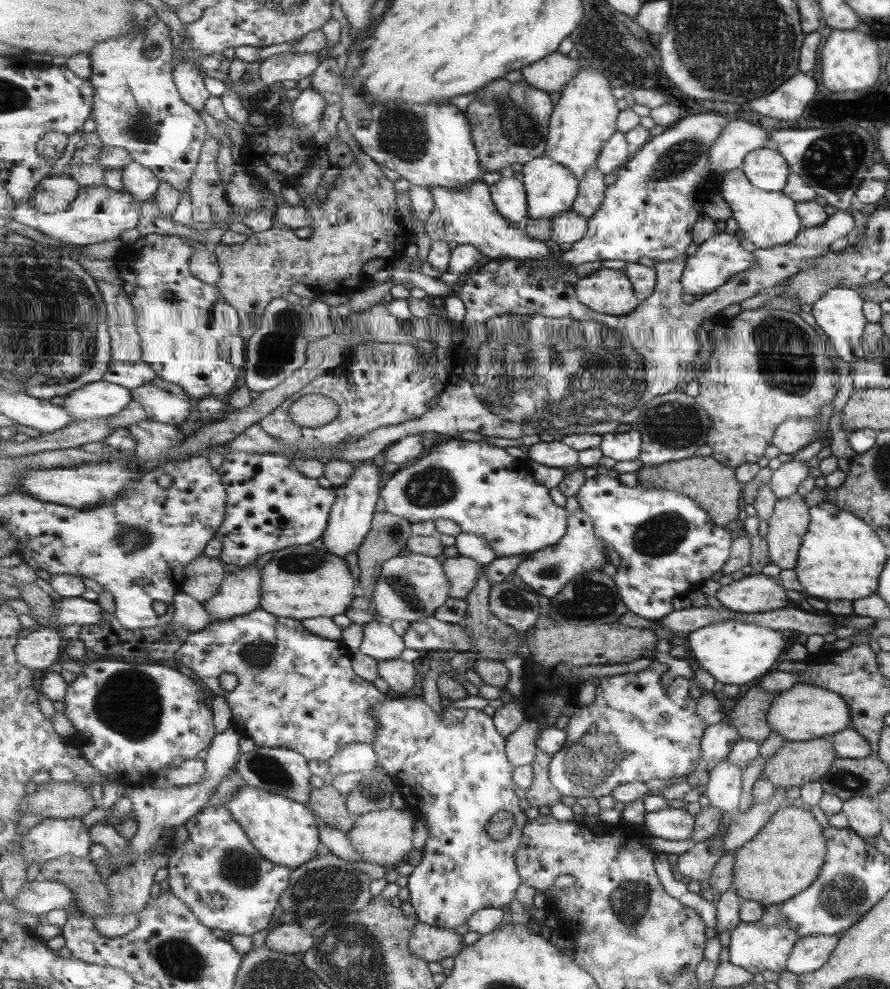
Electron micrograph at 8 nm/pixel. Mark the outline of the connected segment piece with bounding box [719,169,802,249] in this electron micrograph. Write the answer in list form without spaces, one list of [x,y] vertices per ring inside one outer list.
[[[742,169],[727,171],[721,181],[721,195],[733,209],[733,216],[743,236],[757,249],[790,243],[802,228],[795,202],[782,191],[767,192],[757,188]]]

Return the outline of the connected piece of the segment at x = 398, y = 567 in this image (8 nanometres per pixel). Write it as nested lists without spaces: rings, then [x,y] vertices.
[[[411,553],[409,556],[397,556],[386,560],[381,567],[372,600],[374,609],[385,621],[405,620],[410,623],[424,621],[434,616],[435,611],[441,608],[450,597],[450,584],[443,565],[434,556]]]

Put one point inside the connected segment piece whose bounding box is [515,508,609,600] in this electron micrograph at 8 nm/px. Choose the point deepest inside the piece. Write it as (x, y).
(580, 550)

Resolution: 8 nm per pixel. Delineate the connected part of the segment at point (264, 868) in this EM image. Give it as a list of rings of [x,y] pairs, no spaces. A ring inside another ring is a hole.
[[[224,806],[205,808],[193,816],[185,826],[189,837],[183,844],[175,846],[167,866],[169,891],[183,900],[209,928],[219,928],[225,933],[253,936],[275,925],[283,893],[290,888],[293,869],[290,866],[272,863],[263,856],[251,842],[246,829],[235,821],[231,811]]]

